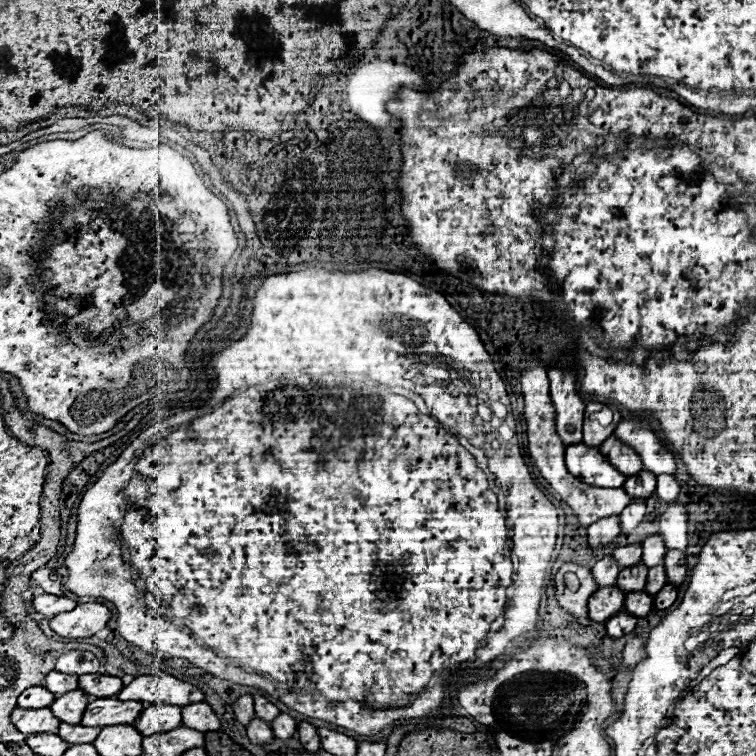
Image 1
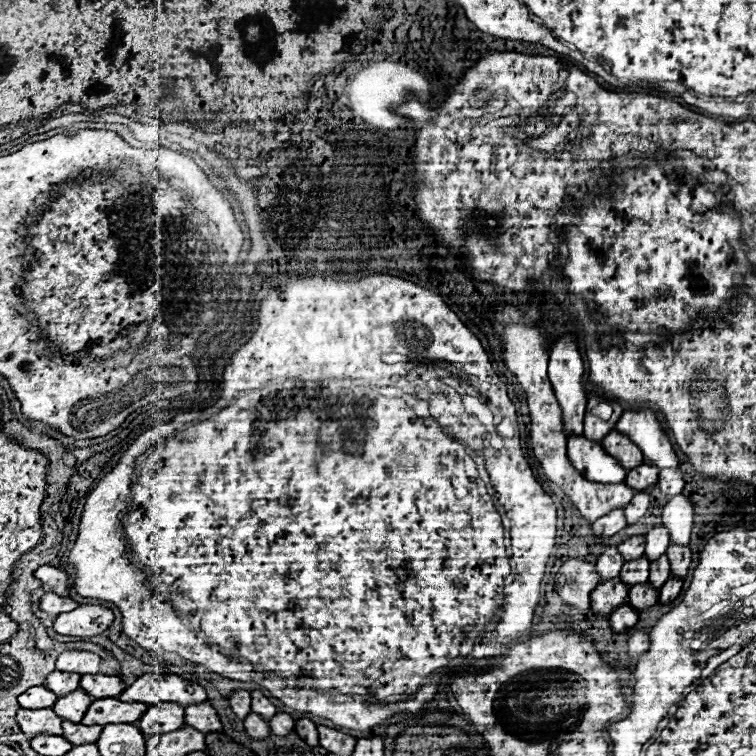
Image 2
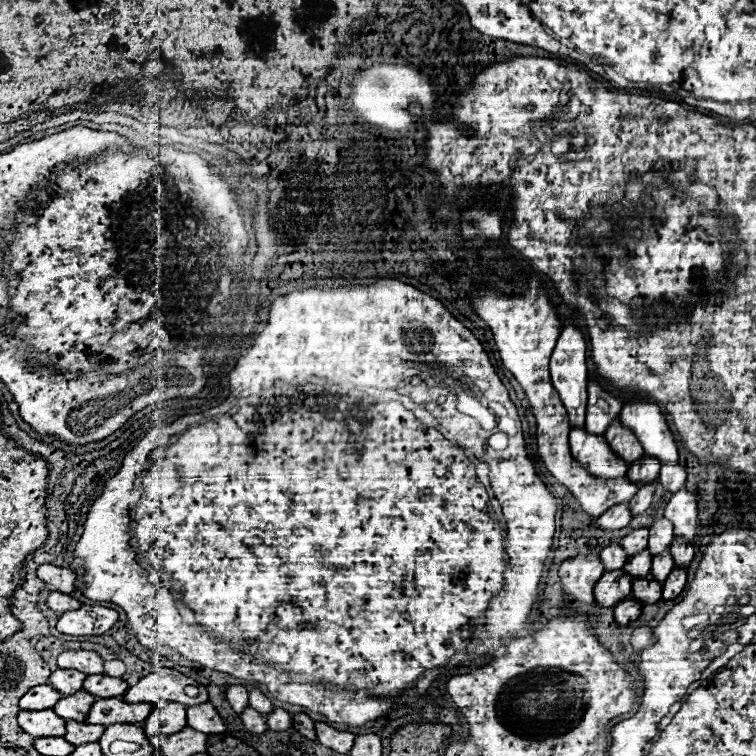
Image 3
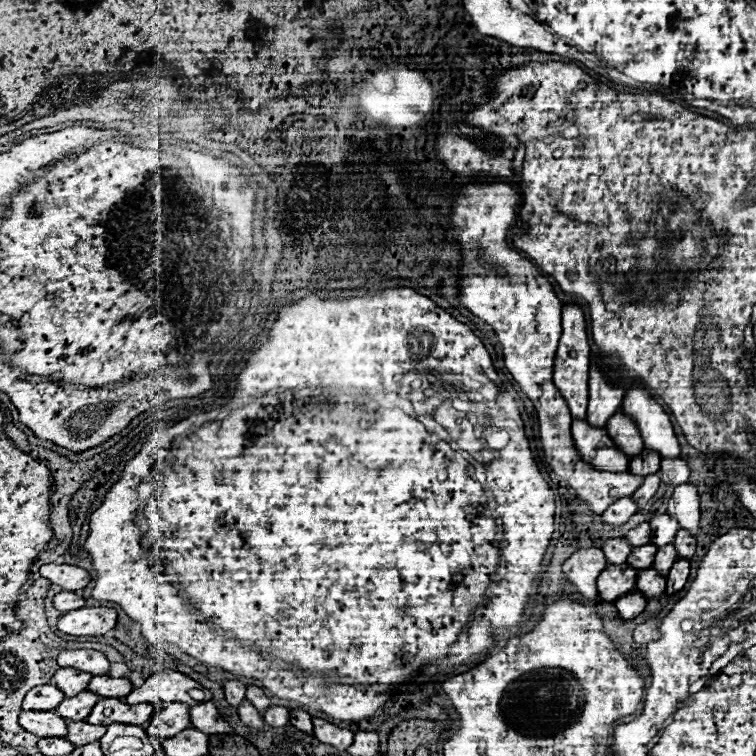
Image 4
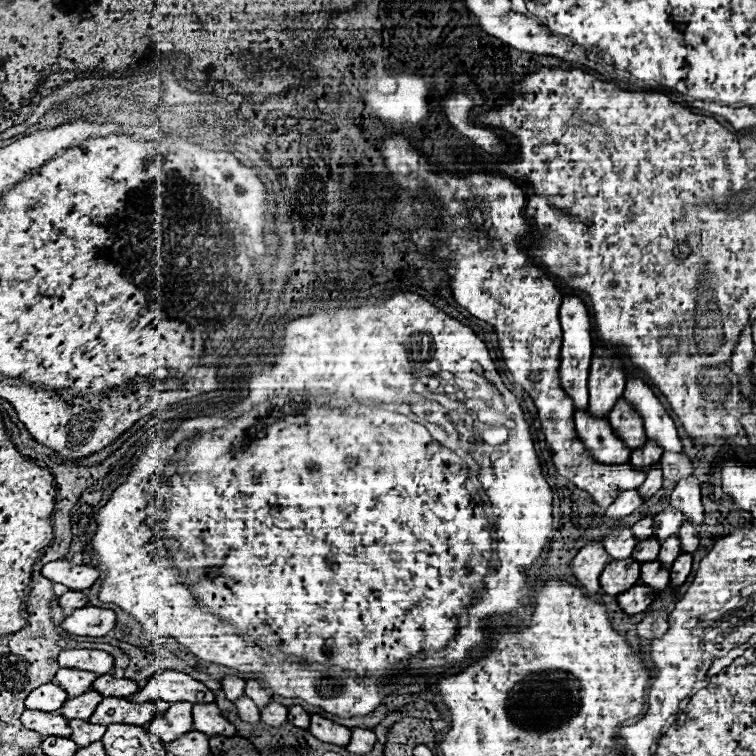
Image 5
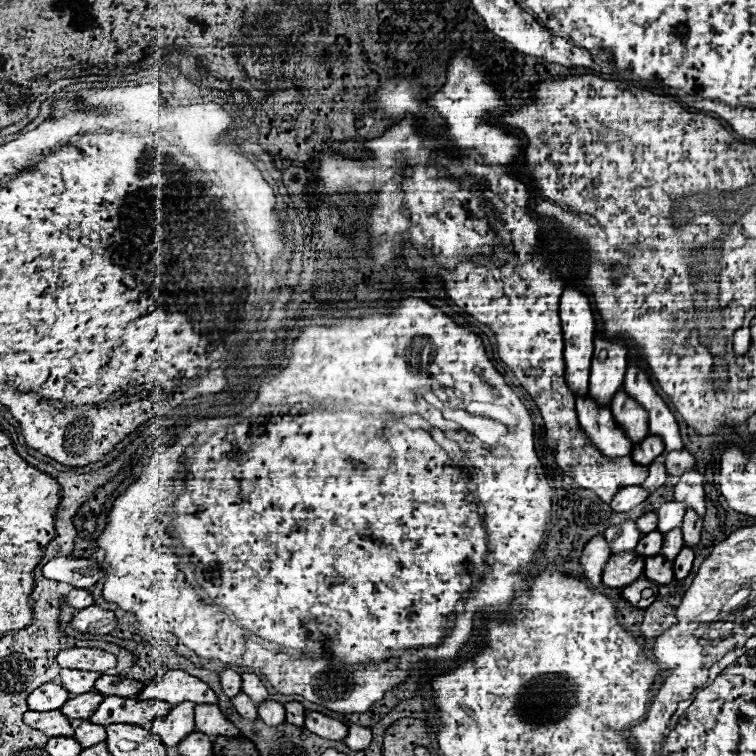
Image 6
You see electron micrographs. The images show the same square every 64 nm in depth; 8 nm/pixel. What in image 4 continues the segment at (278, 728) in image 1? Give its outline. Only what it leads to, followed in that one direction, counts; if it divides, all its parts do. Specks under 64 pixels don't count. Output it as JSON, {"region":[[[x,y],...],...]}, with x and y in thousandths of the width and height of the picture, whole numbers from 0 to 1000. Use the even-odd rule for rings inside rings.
{"region":[[[357,934],[354,942],[349,942],[349,955],[360,963],[376,963],[384,952],[384,939],[373,934]]]}

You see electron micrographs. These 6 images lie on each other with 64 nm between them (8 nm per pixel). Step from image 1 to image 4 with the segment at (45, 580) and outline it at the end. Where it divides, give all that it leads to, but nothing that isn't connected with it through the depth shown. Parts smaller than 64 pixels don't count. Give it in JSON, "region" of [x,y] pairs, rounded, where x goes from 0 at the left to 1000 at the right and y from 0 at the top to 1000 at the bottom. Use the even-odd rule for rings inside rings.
{"region":[[[58,746],[53,749],[53,762],[66,767],[74,775],[82,775],[82,780],[101,783],[114,778],[119,770],[119,759],[103,749],[90,749],[90,746]]]}

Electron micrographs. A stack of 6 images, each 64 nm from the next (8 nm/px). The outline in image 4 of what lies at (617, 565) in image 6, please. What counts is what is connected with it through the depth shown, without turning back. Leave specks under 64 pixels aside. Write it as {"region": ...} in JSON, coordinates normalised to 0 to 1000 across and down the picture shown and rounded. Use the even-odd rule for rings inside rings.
{"region":[[[831,746],[804,749],[791,762],[791,788],[799,796],[812,796],[815,791],[839,780],[841,762],[844,762],[844,757],[839,751],[833,751]]]}

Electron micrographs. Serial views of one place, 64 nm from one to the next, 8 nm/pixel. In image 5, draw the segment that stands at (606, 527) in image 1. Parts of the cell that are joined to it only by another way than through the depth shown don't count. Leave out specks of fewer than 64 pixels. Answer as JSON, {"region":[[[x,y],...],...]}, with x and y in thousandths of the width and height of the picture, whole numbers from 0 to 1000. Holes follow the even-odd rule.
{"region":[[[836,648],[836,651],[823,651],[823,653],[807,667],[807,672],[802,675],[802,683],[810,685],[810,688],[823,688],[823,685],[828,685],[831,680],[836,680],[841,672],[847,672],[847,667],[849,667],[849,659],[844,656],[841,648]]]}

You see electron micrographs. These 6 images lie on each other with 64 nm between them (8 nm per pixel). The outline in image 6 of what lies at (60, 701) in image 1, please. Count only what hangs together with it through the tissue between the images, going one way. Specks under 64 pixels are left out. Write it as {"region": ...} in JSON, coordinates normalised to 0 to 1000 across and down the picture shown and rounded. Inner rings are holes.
{"region":[[[114,915],[111,921],[93,923],[79,939],[90,950],[116,952],[116,947],[122,947],[127,942],[127,937],[135,931],[135,926],[138,926],[138,921],[132,921],[130,915]]]}

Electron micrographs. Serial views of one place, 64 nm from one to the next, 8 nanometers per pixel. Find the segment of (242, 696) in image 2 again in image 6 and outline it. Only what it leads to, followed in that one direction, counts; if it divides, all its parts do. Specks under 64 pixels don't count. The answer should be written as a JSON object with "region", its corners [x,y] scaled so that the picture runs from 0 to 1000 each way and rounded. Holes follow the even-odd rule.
{"region":[[[296,886],[291,889],[291,902],[294,902],[294,910],[296,910],[296,918],[302,923],[312,921],[317,913],[320,913],[320,894],[310,886]]]}

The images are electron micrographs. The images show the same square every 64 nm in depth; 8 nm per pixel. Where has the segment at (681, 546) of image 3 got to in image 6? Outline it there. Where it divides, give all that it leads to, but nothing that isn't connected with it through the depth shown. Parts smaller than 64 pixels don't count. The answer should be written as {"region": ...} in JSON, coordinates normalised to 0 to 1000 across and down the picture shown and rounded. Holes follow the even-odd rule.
{"region":[[[910,675],[902,690],[902,709],[905,709],[905,720],[918,725],[926,717],[926,704],[929,704],[929,688],[921,683],[921,677]]]}

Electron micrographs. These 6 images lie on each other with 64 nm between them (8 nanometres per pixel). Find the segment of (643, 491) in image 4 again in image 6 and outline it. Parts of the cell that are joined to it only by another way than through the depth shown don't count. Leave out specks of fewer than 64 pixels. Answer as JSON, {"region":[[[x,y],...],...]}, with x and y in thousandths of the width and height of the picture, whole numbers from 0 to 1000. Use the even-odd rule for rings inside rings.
{"region":[[[878,598],[876,603],[870,603],[870,606],[857,616],[857,632],[854,632],[854,638],[849,640],[849,646],[852,646],[852,648],[865,651],[865,648],[870,648],[873,643],[878,643],[878,638],[881,638],[878,606],[881,606],[881,598]]]}

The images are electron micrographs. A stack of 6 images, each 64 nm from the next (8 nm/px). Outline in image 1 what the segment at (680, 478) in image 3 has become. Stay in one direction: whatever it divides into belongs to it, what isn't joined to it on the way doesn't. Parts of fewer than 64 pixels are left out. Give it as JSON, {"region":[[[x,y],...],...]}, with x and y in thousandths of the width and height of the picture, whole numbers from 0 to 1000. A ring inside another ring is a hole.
{"region":[[[870,630],[870,643],[868,643],[868,653],[876,664],[894,664],[897,659],[897,651],[899,651],[899,643],[897,638],[892,635],[892,630]]]}

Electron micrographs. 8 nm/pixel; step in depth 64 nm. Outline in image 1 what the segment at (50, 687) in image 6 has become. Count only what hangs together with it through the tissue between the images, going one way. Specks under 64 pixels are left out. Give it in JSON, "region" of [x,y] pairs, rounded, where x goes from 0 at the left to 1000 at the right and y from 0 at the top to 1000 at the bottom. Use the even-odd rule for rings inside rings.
{"region":[[[42,907],[24,921],[26,937],[63,937],[71,929],[71,918],[63,915],[58,907]]]}

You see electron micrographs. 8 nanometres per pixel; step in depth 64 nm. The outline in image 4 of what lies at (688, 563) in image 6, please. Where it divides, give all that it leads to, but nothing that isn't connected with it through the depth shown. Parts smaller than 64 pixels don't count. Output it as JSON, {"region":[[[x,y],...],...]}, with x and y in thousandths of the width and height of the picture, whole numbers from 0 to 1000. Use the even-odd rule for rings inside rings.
{"region":[[[894,741],[886,759],[881,762],[881,786],[889,788],[905,778],[910,767],[910,741]]]}

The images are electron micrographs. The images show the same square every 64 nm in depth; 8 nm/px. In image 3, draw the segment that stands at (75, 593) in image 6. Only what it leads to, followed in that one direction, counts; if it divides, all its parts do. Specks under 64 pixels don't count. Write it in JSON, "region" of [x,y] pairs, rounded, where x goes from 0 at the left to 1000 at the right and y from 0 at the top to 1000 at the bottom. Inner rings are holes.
{"region":[[[66,783],[66,788],[61,791],[61,802],[77,812],[90,810],[90,807],[101,807],[108,802],[108,796],[103,796],[101,791],[95,791],[93,786],[82,786],[82,783]]]}

